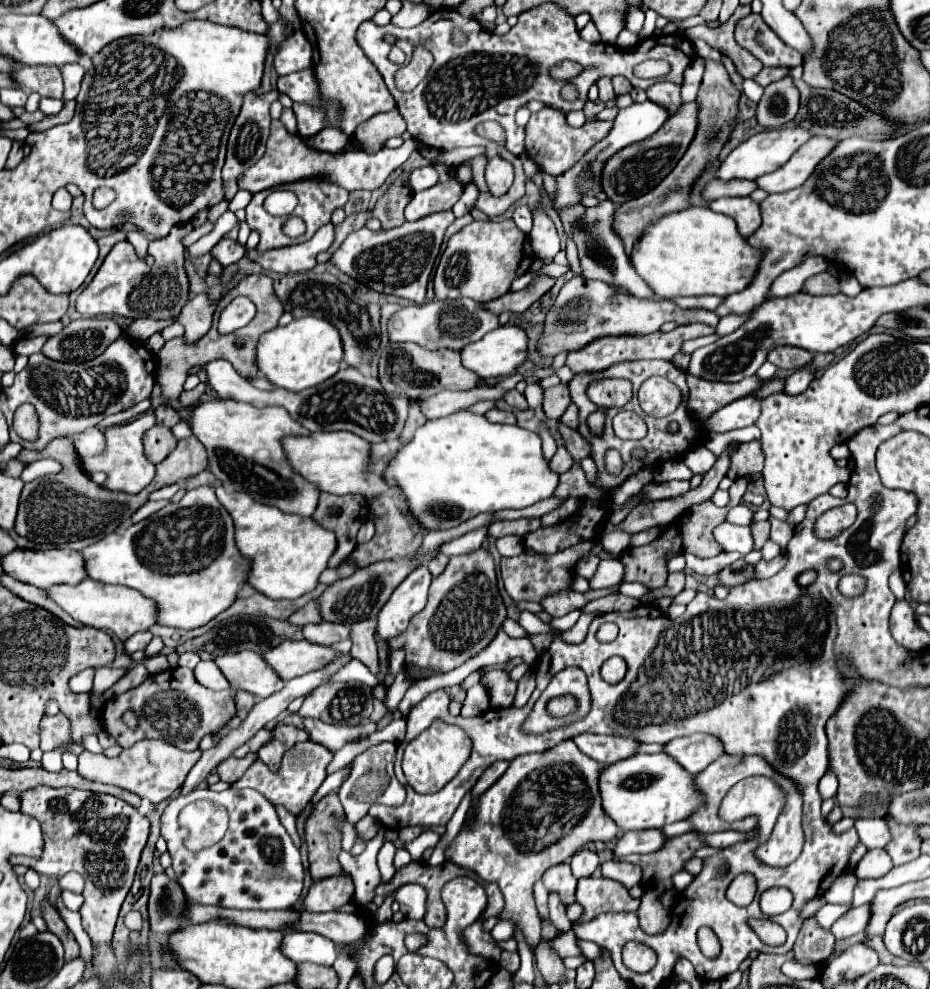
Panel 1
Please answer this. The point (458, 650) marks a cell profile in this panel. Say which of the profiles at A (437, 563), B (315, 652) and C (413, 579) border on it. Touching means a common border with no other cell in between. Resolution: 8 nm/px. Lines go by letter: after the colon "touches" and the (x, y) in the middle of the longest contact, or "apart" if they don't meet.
A: touches (444, 568)
B: apart
C: touches (416, 614)

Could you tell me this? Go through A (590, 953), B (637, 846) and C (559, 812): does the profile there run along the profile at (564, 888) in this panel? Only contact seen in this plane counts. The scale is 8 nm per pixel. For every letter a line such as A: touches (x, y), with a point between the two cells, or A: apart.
A: apart
B: apart
C: touches (552, 866)

